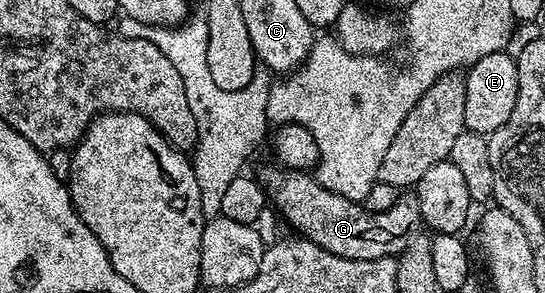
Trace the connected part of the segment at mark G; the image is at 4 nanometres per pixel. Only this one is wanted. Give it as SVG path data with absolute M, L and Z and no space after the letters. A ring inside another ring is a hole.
M276 168L272 174L272 187L266 190L269 203L276 205L276 210L293 226L295 233L301 238L318 244L326 252L334 252L334 256L342 256L350 260L378 260L399 256L402 248L410 244L413 234L421 229L422 208L418 208L415 193L401 193L394 208L386 208L381 214L371 214L361 203L350 200L338 192L330 192L311 173L303 170L285 171Z

